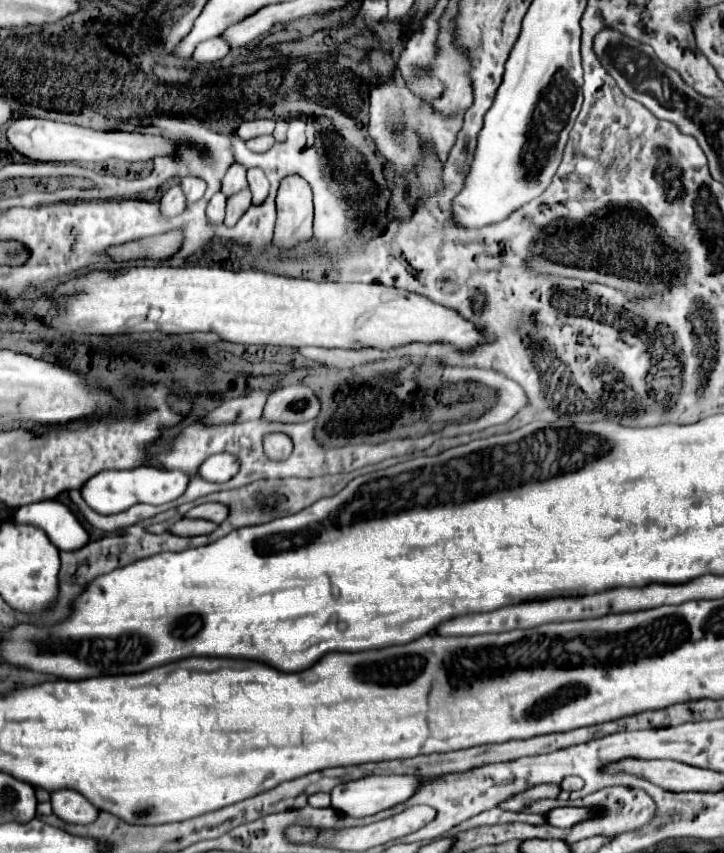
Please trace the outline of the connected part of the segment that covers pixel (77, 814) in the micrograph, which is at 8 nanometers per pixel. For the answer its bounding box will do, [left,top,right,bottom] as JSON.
[52,789,100,825]

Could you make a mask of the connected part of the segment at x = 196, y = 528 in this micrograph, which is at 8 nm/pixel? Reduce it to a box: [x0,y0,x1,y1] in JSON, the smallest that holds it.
[170,519,218,537]

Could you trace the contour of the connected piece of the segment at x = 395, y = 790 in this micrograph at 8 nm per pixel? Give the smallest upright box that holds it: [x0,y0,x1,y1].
[332,775,422,817]

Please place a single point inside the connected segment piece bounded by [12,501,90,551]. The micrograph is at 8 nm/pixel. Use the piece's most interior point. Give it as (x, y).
(66, 532)

